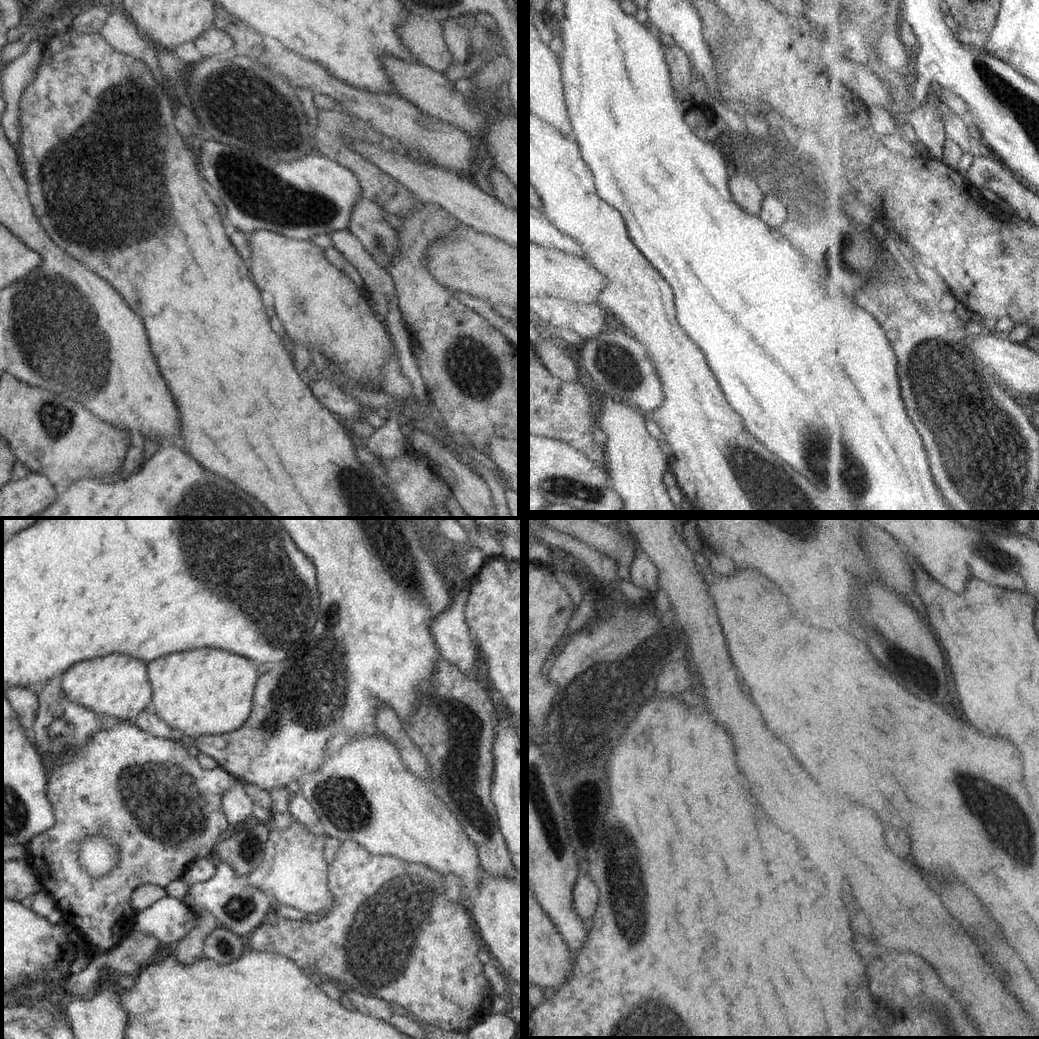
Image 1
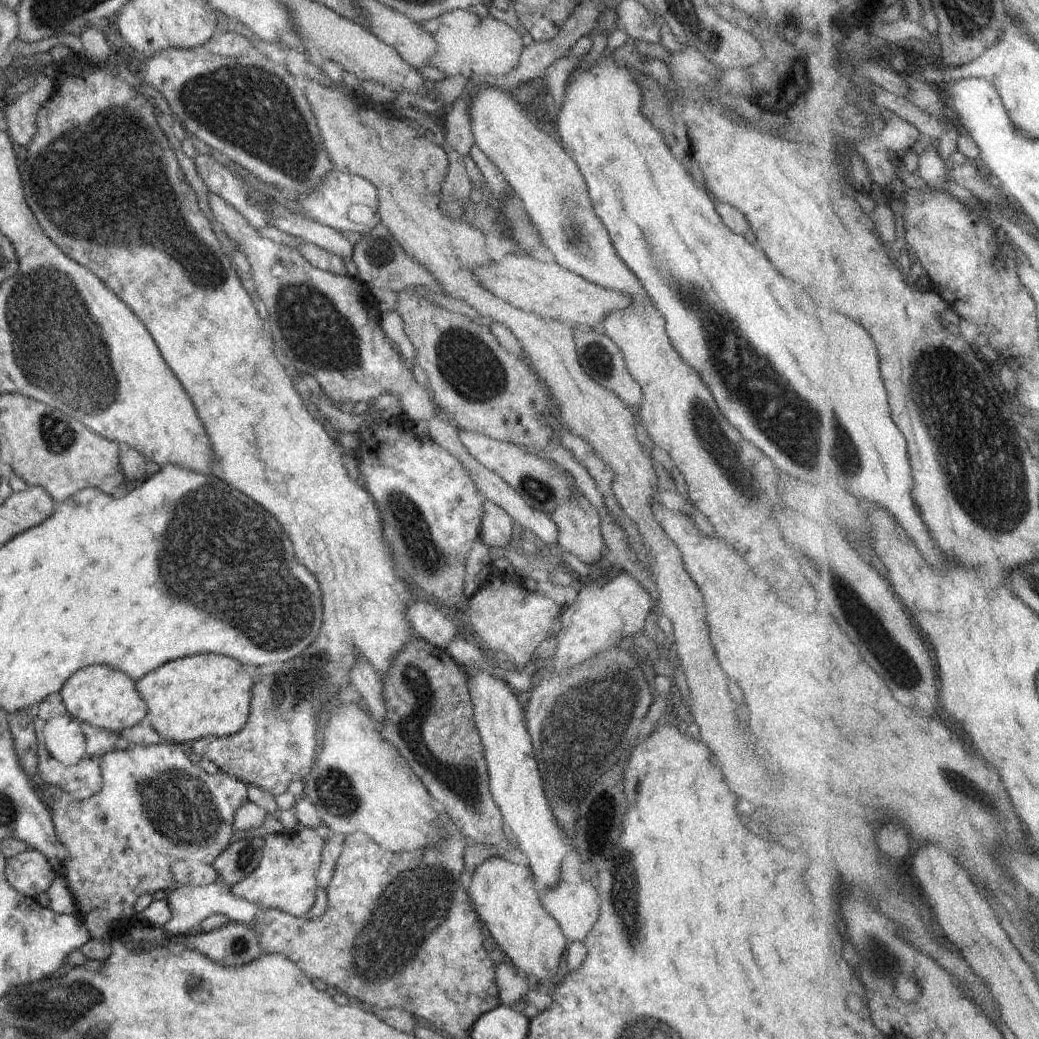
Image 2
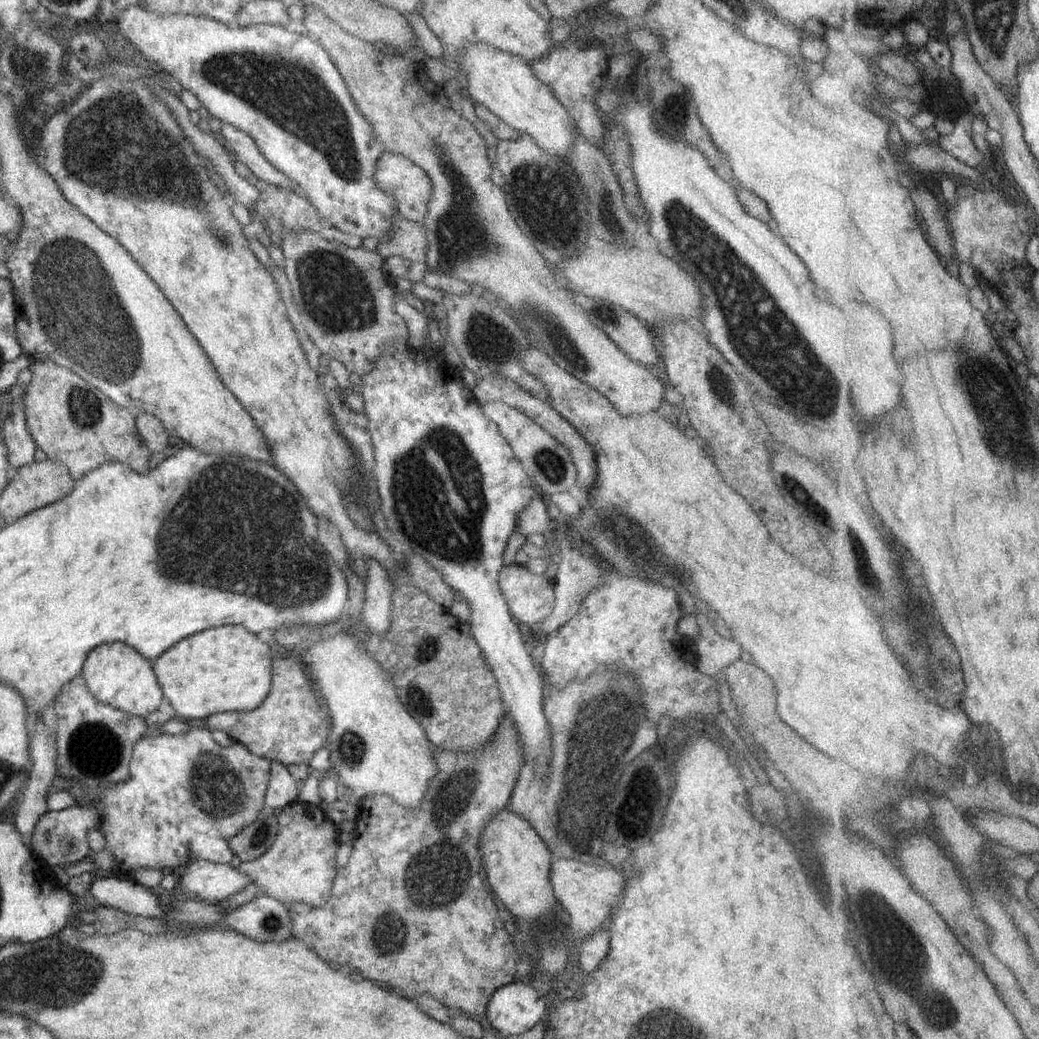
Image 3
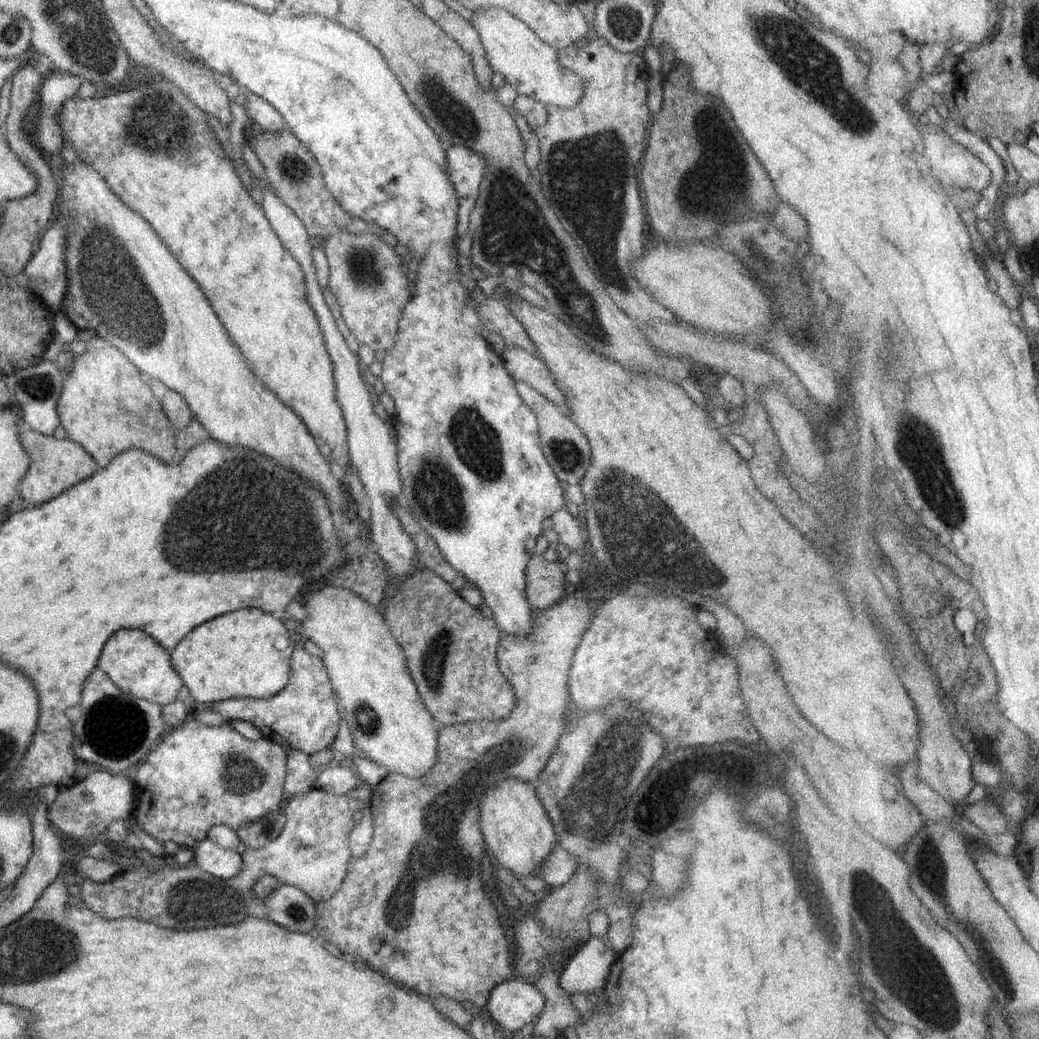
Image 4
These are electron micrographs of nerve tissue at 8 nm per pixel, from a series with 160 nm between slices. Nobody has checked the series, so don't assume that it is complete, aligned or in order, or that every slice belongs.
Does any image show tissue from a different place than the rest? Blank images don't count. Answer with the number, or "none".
none

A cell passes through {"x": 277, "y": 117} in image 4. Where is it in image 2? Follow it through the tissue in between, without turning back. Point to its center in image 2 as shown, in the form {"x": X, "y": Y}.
{"x": 294, "y": 224}

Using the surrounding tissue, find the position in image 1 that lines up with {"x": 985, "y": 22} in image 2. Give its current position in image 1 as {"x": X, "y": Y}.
{"x": 995, "y": 12}

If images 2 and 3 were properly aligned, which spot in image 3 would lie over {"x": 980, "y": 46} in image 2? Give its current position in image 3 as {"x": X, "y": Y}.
{"x": 1005, "y": 28}

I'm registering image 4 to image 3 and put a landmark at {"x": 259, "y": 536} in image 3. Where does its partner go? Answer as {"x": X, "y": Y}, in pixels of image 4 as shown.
{"x": 280, "y": 519}

